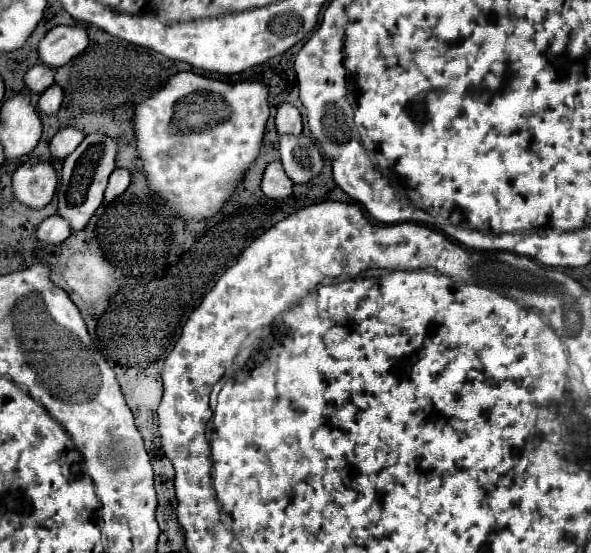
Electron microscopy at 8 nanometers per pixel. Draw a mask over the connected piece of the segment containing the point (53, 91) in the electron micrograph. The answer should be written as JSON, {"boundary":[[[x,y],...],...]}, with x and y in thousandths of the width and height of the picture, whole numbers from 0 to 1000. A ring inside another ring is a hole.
{"boundary":[[[86,154],[76,168],[69,168],[63,197],[73,208],[93,208],[107,186],[107,161],[100,154]]]}

